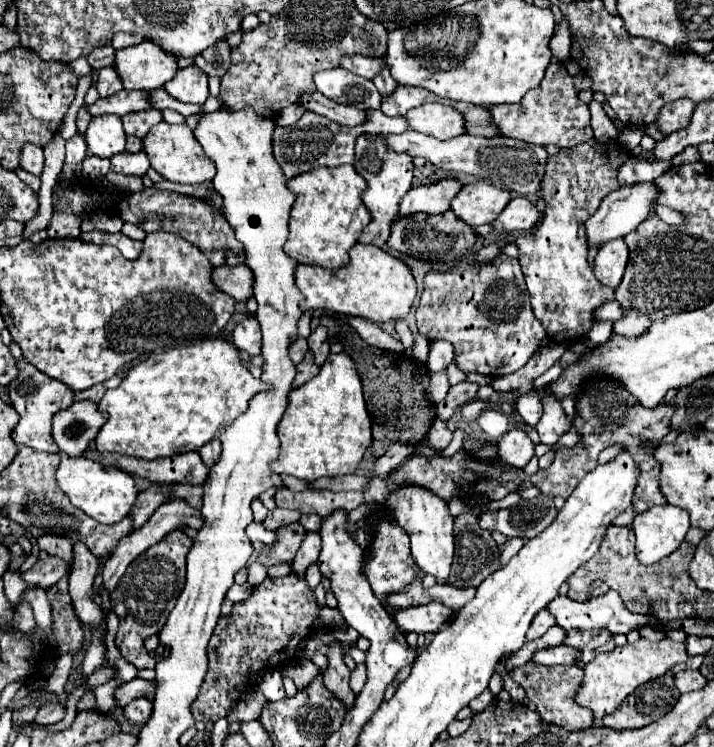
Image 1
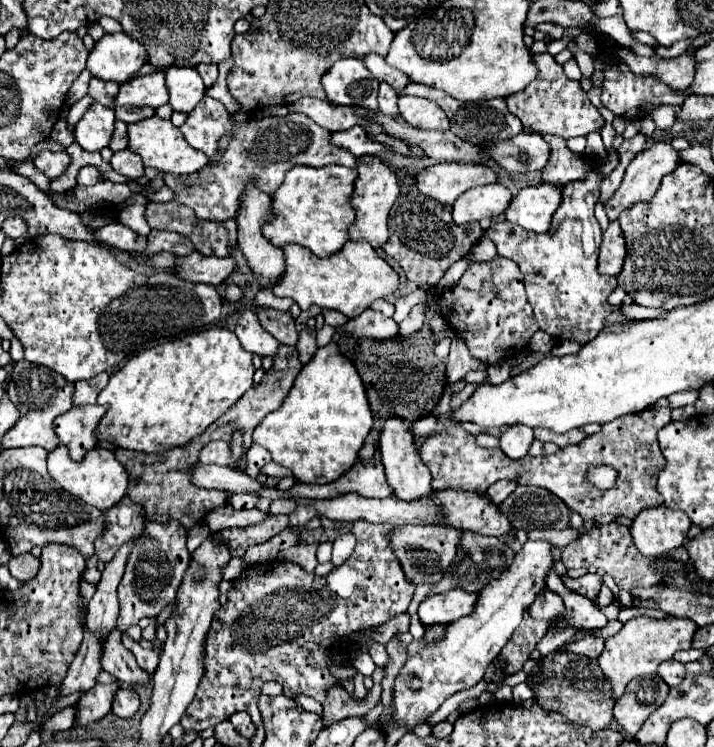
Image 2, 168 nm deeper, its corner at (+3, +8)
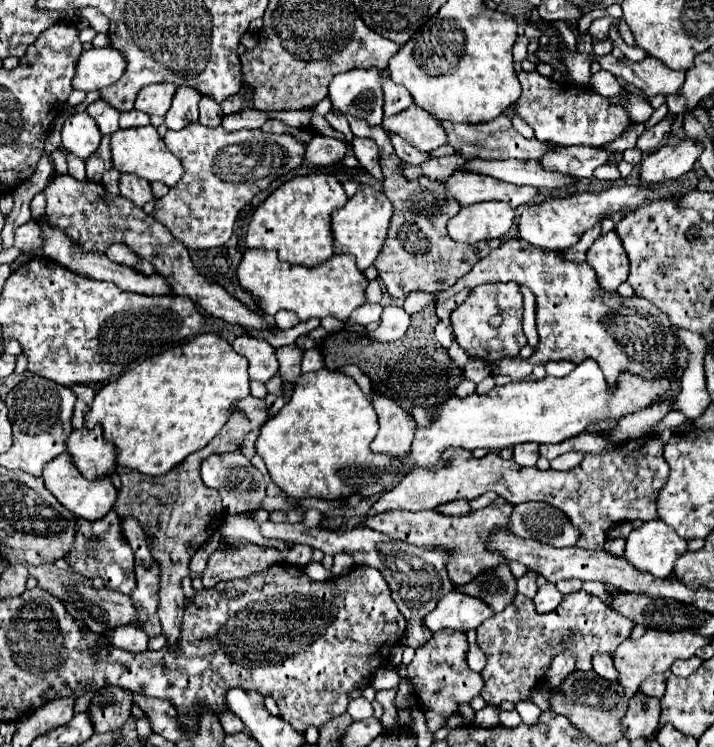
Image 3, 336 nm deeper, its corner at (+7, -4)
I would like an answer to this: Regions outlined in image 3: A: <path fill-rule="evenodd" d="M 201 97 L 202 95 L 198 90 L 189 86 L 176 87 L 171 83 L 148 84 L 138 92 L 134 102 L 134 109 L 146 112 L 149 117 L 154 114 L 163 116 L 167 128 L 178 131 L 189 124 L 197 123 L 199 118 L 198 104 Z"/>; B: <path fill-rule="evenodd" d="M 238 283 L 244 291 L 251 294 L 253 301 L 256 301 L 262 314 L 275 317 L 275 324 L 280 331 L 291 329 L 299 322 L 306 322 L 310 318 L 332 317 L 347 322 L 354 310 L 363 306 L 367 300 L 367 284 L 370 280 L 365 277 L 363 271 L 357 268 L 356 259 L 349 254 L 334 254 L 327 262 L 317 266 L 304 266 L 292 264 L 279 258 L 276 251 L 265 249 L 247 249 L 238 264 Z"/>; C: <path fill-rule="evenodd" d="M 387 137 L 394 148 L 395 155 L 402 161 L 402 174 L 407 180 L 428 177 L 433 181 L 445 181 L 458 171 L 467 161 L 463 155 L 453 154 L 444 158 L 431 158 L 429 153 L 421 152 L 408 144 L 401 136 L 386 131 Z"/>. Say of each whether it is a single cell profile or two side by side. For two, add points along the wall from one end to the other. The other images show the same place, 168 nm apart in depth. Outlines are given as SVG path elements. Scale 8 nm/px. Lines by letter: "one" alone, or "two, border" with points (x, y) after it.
A: two, border (176, 87), (171, 102), (164, 116)
B: two, border (275, 316), (281, 309), (288, 309), (300, 320)
C: two, border (430, 158), (417, 164), (402, 162)

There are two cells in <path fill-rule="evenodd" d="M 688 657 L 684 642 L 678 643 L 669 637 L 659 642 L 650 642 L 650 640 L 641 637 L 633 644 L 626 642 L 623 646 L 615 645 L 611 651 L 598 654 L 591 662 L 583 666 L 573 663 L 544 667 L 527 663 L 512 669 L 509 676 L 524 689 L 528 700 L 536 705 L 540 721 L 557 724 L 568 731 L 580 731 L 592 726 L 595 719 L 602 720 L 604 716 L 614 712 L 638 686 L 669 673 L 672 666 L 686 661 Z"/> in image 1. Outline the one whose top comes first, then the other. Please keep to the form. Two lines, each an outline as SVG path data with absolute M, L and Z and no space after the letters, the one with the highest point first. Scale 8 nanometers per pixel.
M641 637L633 644L626 642L623 646L615 645L611 651L598 654L582 666L583 680L577 688L574 701L588 708L593 713L593 718L602 720L614 712L638 686L669 673L672 666L686 661L688 657L685 643L678 643L669 637L659 642L650 642Z
M527 663L512 669L509 672L509 676L524 689L528 700L536 705L540 721L545 721L548 724L557 724L568 731L580 731L594 724L593 713L574 701L574 695L583 680L582 666L577 666L573 663L571 665L544 667Z

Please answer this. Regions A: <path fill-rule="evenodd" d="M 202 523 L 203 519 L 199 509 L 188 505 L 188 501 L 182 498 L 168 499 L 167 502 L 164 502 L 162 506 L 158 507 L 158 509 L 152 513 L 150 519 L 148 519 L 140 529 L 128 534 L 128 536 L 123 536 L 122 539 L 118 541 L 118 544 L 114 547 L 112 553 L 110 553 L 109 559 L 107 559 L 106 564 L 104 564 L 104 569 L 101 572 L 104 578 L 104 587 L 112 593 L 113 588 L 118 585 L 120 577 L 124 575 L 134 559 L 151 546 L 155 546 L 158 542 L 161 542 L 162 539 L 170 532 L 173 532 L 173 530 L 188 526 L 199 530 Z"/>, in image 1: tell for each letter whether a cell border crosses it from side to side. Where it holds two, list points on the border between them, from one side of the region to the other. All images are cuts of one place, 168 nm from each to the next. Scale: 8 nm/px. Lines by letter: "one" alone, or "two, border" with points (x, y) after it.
A: one

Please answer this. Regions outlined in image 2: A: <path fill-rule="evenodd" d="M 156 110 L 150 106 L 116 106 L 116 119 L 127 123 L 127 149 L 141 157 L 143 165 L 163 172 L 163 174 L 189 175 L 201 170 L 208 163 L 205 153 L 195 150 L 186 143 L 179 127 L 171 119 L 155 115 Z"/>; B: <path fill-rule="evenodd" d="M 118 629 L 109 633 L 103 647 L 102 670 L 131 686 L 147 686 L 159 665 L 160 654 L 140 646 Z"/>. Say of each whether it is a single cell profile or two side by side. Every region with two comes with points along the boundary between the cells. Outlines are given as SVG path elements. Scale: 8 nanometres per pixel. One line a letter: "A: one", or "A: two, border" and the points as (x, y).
A: two, border (155, 116), (141, 119), (127, 123)
B: two, border (123, 643), (122, 645), (132, 655), (134, 660), (148, 673), (152, 674)

